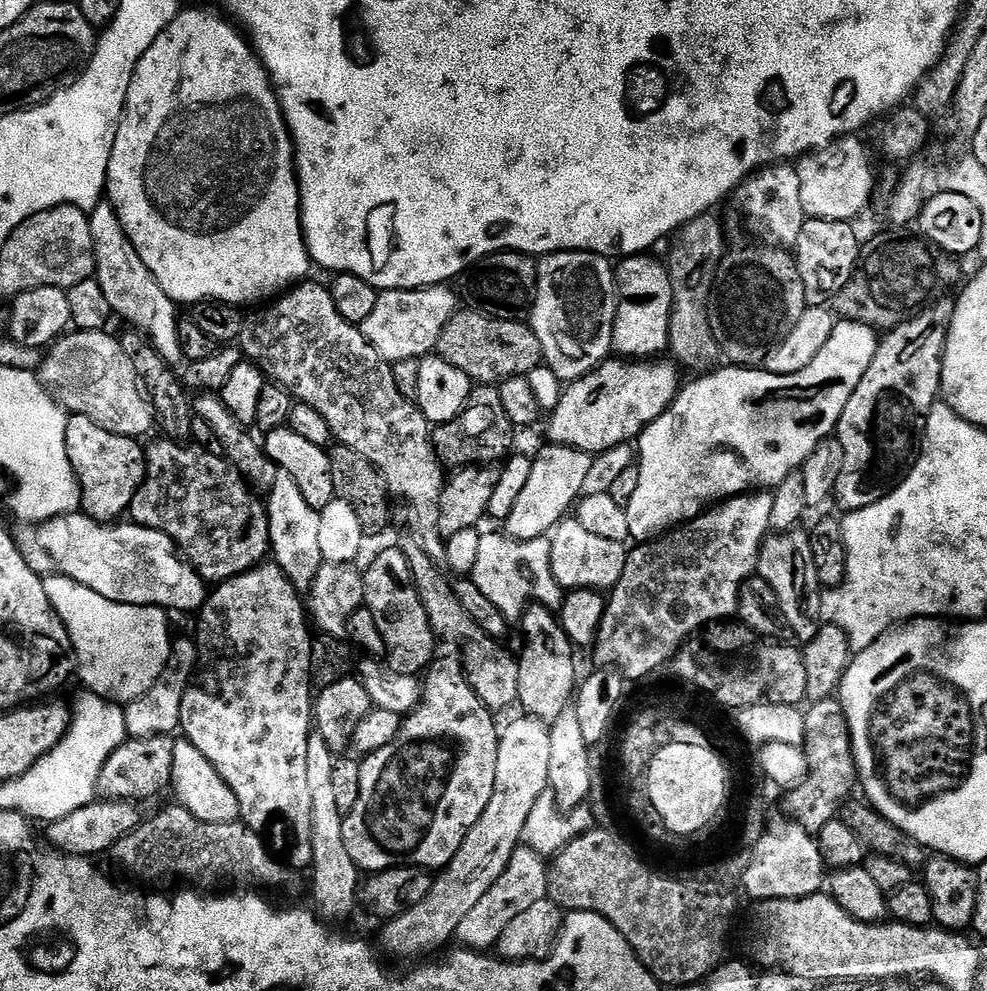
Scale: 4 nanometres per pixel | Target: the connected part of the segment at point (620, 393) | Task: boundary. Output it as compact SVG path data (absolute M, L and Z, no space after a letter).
M609 358L598 365L593 372L571 381L561 391L558 406L551 409L548 420L548 440L553 444L564 444L589 454L599 454L619 444L635 441L644 429L666 411L682 387L681 369L668 358Z

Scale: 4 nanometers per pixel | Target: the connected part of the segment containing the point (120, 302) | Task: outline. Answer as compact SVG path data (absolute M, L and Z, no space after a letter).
M107 202L97 204L92 209L88 221L90 222L90 234L94 238L94 258L96 259L94 279L98 282L98 286L102 286L102 291L105 292L113 313L119 319L121 316L128 326L143 332L154 346L154 350L158 350L158 354L167 364L179 365L184 360L184 355L182 354L182 346L178 346L180 320L178 315L176 316L176 311L178 311L176 301L168 297L166 290L162 290L162 286L158 286L154 274L150 274L150 270L146 267L146 262L142 262L142 258L138 258L138 250L134 250L134 242L130 242L126 230L122 230L122 222L112 204Z

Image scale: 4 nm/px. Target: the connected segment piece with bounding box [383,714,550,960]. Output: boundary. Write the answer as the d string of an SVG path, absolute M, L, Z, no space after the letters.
M525 714L520 718L510 721L505 728L503 725L500 732L490 806L482 810L482 818L474 822L470 834L466 834L462 846L458 846L458 854L454 854L450 863L435 877L432 892L418 902L418 906L410 906L406 914L398 914L383 925L384 944L398 959L408 960L416 955L424 958L427 952L439 953L445 947L443 944L455 937L458 926L486 895L486 890L502 878L502 870L506 870L514 850L521 847L526 818L534 802L549 791L550 734L549 725L542 720Z

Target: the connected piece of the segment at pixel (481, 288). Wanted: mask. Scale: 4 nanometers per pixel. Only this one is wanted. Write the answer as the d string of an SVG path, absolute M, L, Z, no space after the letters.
M496 252L466 269L459 277L458 296L465 309L472 309L494 319L523 321L536 301L538 264L527 252Z

